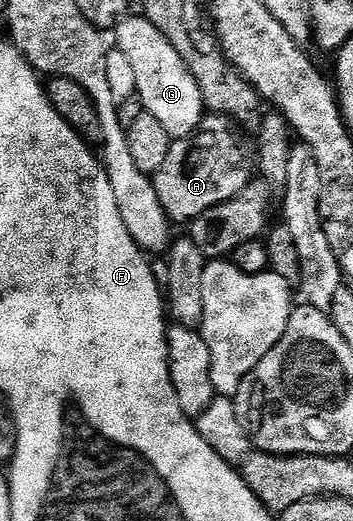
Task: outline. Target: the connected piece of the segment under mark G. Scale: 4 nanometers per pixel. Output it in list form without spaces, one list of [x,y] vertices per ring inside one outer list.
[[[125,17],[116,24],[115,46],[123,55],[130,57],[130,65],[134,67],[134,81],[136,82],[136,95],[143,110],[147,114],[158,117],[162,125],[166,125],[173,140],[187,139],[189,135],[196,134],[200,122],[206,118],[204,98],[196,78],[190,73],[187,64],[162,37],[162,33],[152,22],[143,17]]]

